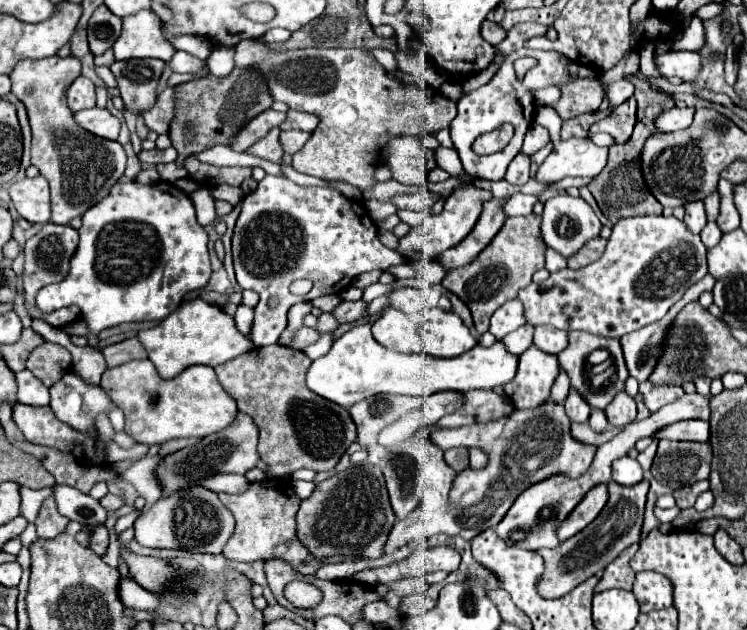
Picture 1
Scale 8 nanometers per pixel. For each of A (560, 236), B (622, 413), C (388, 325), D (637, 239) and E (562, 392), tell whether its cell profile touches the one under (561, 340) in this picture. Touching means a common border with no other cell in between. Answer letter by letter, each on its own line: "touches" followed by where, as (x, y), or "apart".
A: apart
B: apart
C: apart
D: touches (553, 326)
E: apart

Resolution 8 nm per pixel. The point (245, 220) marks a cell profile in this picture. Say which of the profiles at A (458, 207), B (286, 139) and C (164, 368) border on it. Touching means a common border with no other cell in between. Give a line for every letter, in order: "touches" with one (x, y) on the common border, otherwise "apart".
A: touches (400, 253)
B: apart
C: touches (250, 340)

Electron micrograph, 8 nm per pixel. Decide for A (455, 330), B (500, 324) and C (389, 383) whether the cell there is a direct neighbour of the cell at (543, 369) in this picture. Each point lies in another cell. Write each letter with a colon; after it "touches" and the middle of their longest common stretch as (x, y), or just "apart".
A: apart
B: apart
C: touches (515, 372)

